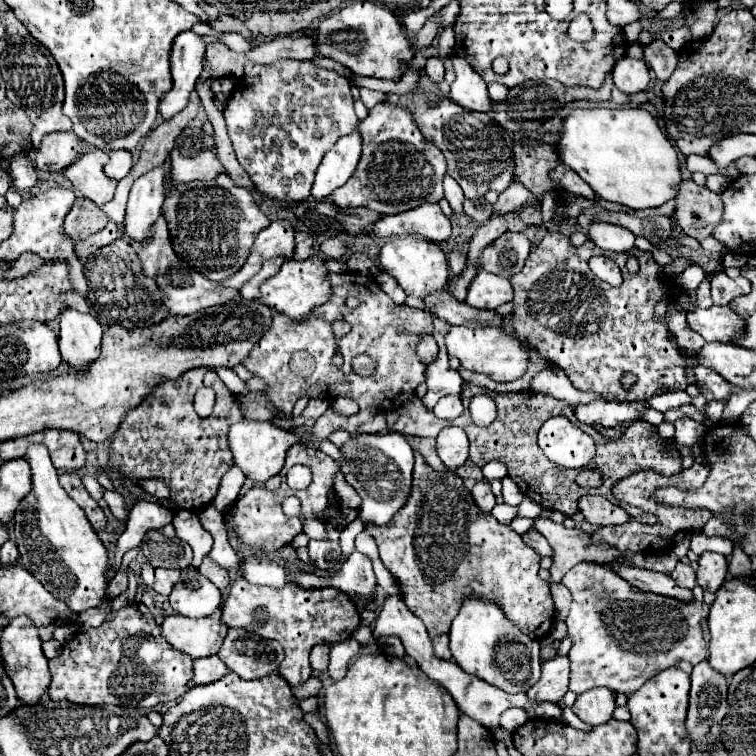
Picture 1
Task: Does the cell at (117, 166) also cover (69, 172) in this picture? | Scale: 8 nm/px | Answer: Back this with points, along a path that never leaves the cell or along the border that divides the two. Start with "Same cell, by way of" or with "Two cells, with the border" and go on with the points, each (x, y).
Two cells, with the border (108, 151), (109, 161), (104, 165), (103, 172), (105, 173), (105, 176), (108, 176), (109, 178), (118, 181)

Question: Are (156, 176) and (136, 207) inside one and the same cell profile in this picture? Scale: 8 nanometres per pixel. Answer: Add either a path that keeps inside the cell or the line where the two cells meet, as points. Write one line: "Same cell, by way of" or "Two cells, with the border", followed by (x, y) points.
Same cell, by way of (154, 200)

